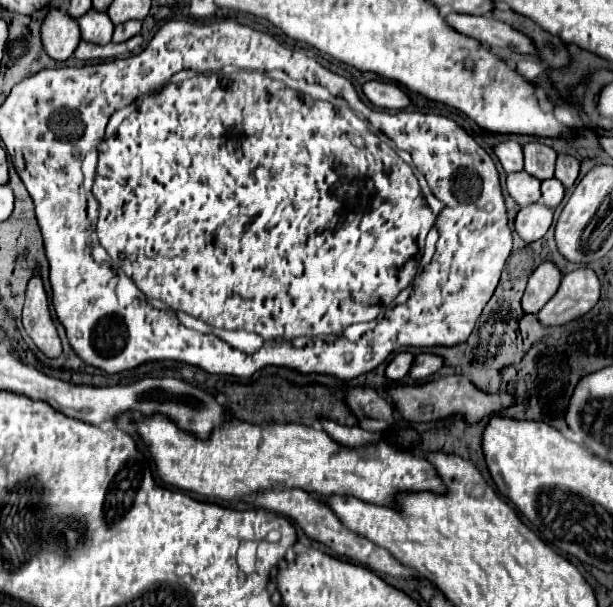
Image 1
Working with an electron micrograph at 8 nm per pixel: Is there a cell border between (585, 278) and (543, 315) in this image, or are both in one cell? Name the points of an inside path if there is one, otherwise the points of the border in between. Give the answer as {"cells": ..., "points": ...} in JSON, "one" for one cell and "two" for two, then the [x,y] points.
{"cells":"one","points":[[564,293]]}

